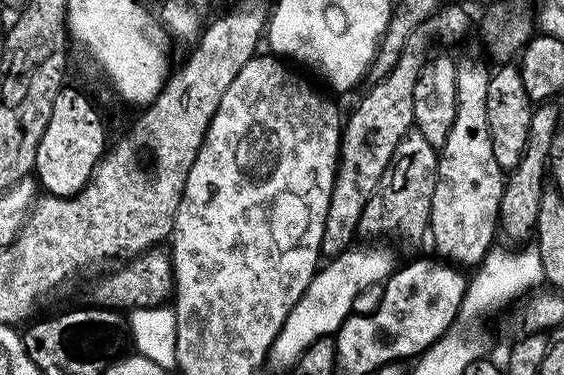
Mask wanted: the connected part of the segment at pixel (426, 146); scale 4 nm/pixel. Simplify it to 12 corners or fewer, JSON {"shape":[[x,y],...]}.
{"shape":[[400,138],[358,224],[363,237],[427,235],[439,155]]}

